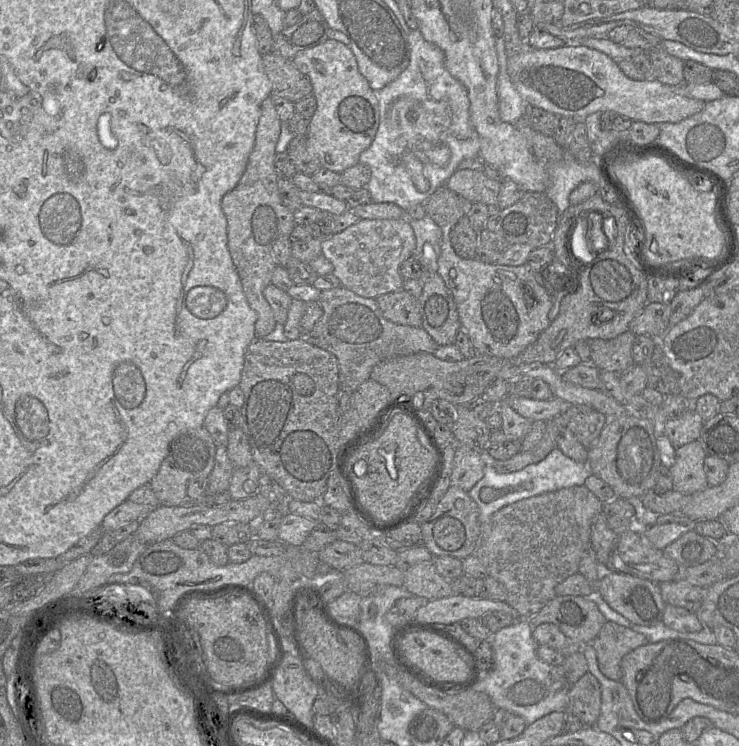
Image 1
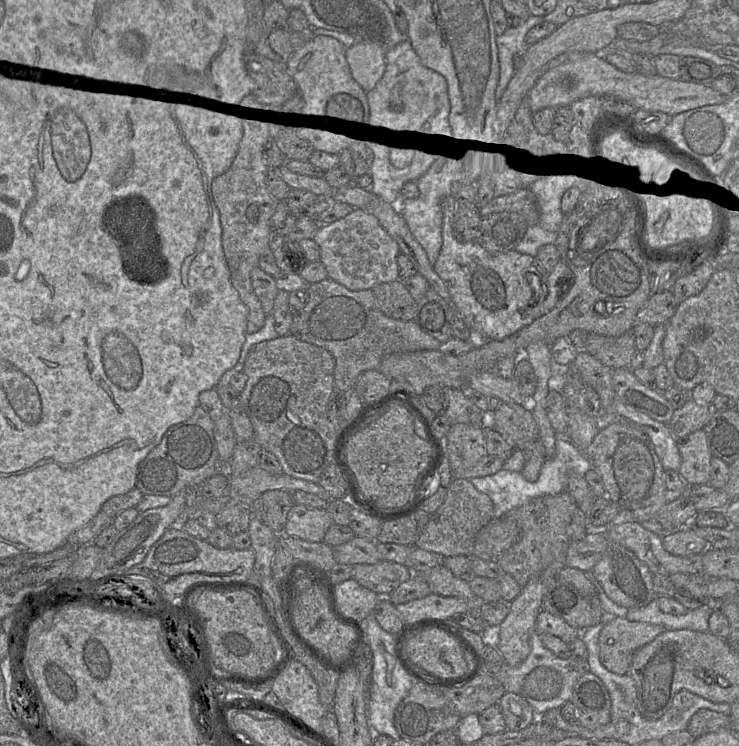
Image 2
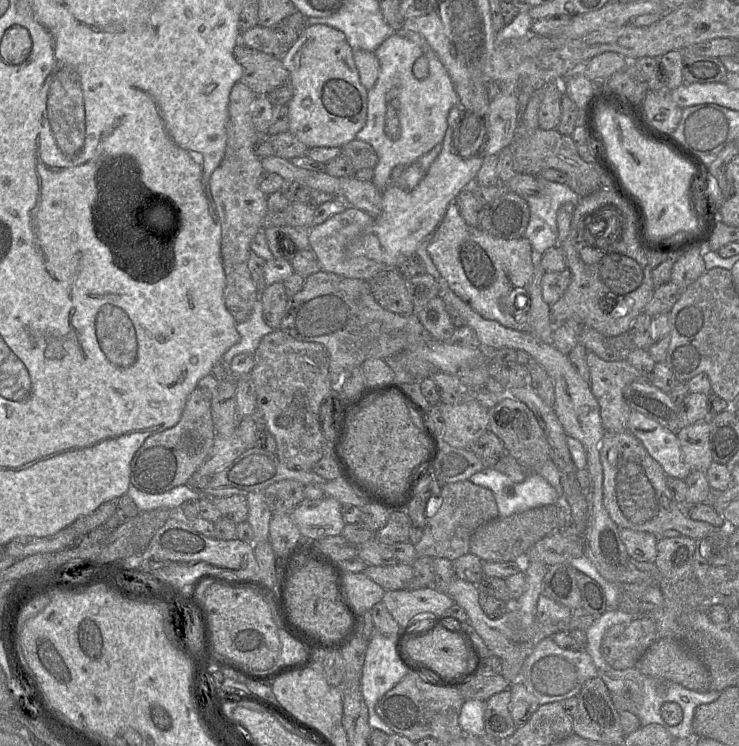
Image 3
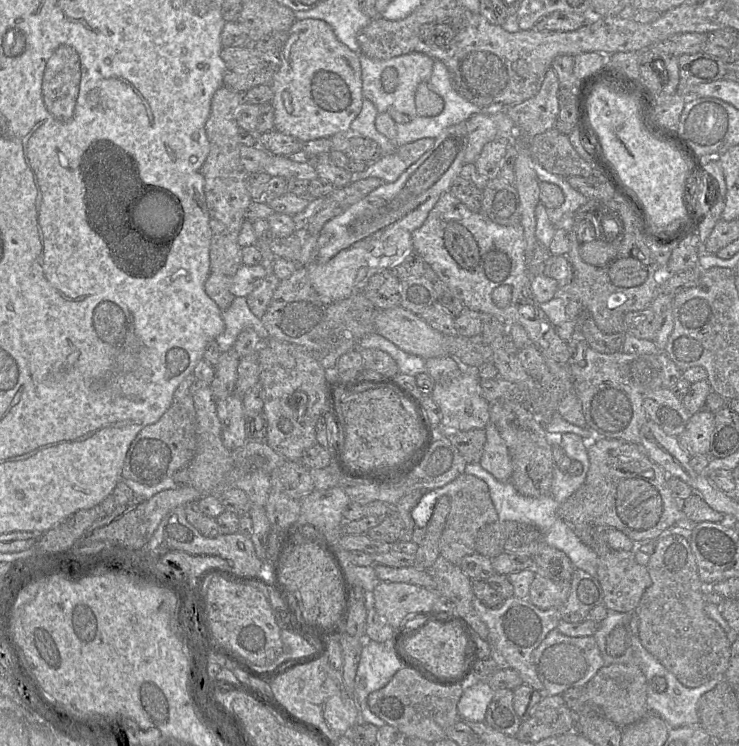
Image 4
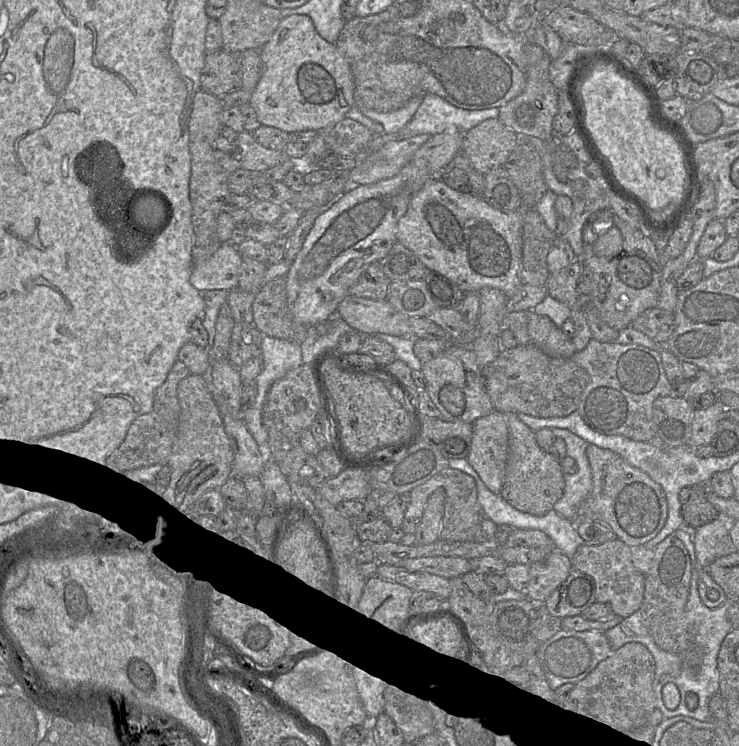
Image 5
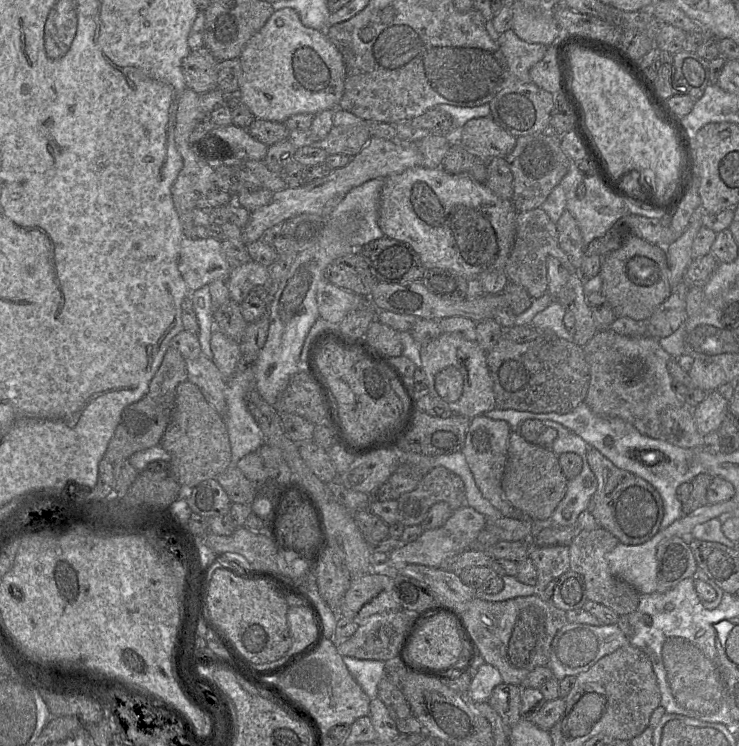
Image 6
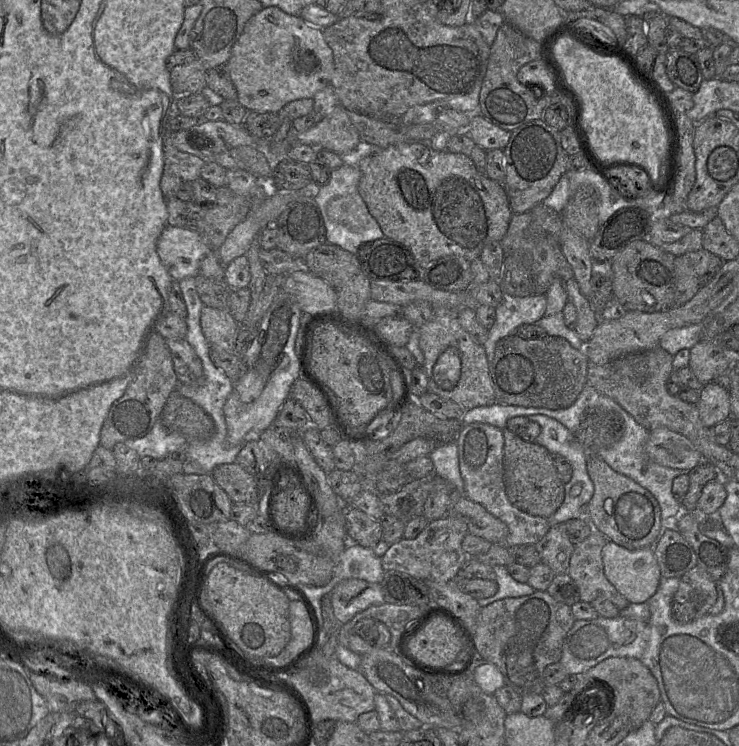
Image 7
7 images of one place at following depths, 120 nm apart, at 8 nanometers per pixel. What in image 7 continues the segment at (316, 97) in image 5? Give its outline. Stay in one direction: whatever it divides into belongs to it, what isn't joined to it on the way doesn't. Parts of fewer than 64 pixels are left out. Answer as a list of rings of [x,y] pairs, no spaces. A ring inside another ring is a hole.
[[[272,6],[263,7],[246,23],[232,47],[226,66],[237,92],[237,101],[246,110],[278,114],[289,102],[303,98],[312,99],[318,91],[330,86],[334,60],[321,28],[314,27],[299,16],[287,14],[278,7]]]

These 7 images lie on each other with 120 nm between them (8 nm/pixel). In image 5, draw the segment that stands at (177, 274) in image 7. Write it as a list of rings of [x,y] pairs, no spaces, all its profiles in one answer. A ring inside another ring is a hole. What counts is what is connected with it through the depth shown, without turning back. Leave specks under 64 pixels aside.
[[[222,243],[213,255],[193,265],[190,283],[200,292],[238,287],[242,256],[233,243]]]

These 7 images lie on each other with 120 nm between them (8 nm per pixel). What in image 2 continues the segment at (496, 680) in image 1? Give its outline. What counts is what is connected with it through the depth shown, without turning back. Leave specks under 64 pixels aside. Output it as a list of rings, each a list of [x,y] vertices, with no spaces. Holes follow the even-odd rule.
[[[535,630],[530,638],[530,646],[529,655],[520,664],[510,667],[503,660],[503,668],[495,677],[505,692],[515,693],[524,698],[535,715],[539,716],[551,709],[560,709],[570,701],[575,683],[587,671],[587,661],[576,662],[571,657],[568,659],[557,657],[544,646],[540,634]]]

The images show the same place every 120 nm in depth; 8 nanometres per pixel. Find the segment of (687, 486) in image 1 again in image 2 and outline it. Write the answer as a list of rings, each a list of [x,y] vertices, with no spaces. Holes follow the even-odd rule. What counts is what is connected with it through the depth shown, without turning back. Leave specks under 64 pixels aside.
[[[703,429],[677,440],[681,456],[679,475],[689,485],[708,484],[710,477],[711,453]]]

